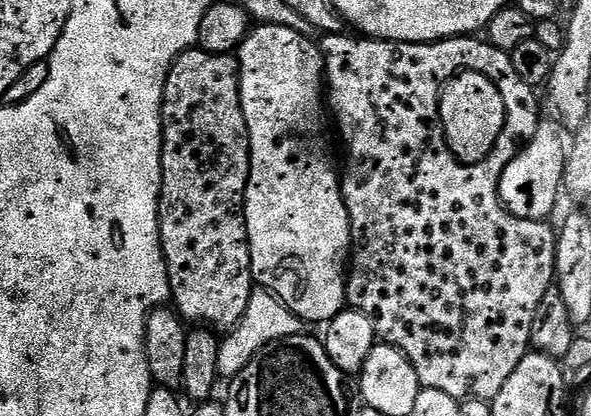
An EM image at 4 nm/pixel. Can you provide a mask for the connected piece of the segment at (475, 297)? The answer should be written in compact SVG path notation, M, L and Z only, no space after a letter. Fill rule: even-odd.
M340 33L338 35L323 35L321 39L321 50L325 60L325 91L329 96L329 111L335 114L335 123L339 126L339 131L343 134L343 143L347 146L347 168L342 168L341 171L341 186L343 189L343 200L345 201L345 209L349 213L349 221L351 222L351 254L349 256L349 270L347 272L347 302L352 308L361 313L365 313L365 317L369 317L373 321L373 329L376 336L382 342L387 343L391 347L401 349L401 353L405 353L405 357L409 357L409 361L413 365L413 369L417 369L417 377L419 378L420 388L428 387L429 389L441 389L441 393L449 393L449 397L458 399L495 399L497 393L501 393L501 389L505 386L505 381L509 381L509 377L513 377L513 369L517 369L517 365L521 365L523 358L532 350L531 334L533 333L533 316L537 314L537 305L541 305L541 297L545 297L545 293L549 293L549 289L556 282L555 277L555 254L557 253L557 245L555 244L557 238L556 228L547 221L540 221L538 219L522 219L516 215L511 215L507 212L507 208L499 200L499 182L501 181L501 173L505 169L505 165L509 165L509 161L513 161L513 157L518 153L520 147L527 143L532 137L533 133L537 133L541 122L539 116L539 103L541 107L541 99L537 96L536 88L529 86L520 75L513 69L513 61L510 54L501 49L497 49L492 43L487 42L483 37L472 37L470 35L461 35L458 39L438 39L432 43L394 43L388 39L372 39L370 37L360 37L358 34ZM477 70L481 74L487 75L489 78L498 81L503 90L505 109L507 110L507 120L504 123L503 132L500 134L500 139L496 143L496 147L489 153L487 159L481 161L479 164L465 164L458 159L451 151L446 141L445 129L442 127L441 113L439 112L439 96L443 91L446 83L459 71Z

